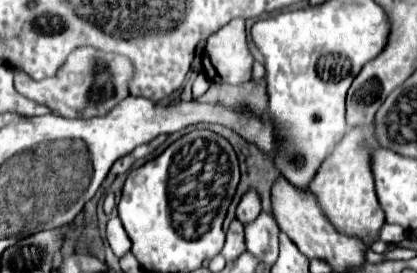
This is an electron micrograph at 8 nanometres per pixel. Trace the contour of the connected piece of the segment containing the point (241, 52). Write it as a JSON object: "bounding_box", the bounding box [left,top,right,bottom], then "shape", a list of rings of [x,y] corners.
{"bounding_box":[202,19,252,85],"shape":[[[232,19],[218,33],[208,37],[202,65],[204,75],[214,83],[240,85],[252,77],[252,55],[246,47],[246,29],[242,19]]]}

